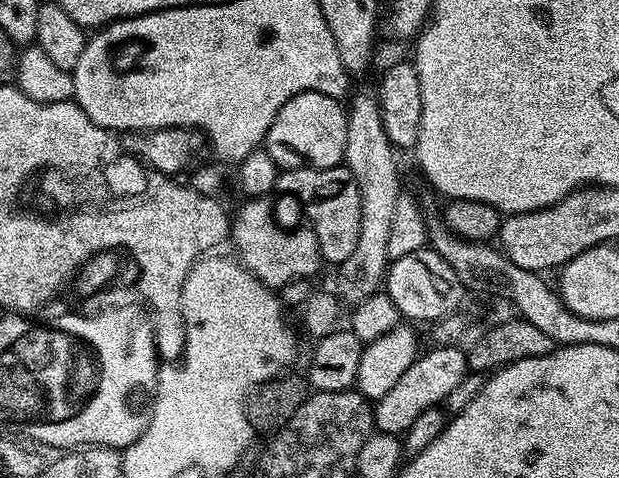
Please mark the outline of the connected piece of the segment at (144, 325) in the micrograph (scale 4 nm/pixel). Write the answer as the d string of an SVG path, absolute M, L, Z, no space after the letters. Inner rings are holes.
M108 313L102 318L97 318L94 323L91 321L70 321L68 331L78 333L82 337L92 341L102 357L104 363L104 375L100 383L98 397L94 403L88 407L87 417L79 420L66 421L62 425L46 425L46 427L36 427L32 433L48 443L56 445L70 445L81 441L98 441L102 447L110 447L114 450L125 450L130 444L134 444L144 433L144 429L150 424L149 414L141 413L143 393L151 392L158 383L158 372L160 370L160 359L157 354L157 347L154 341L154 327L151 316L140 317L138 313Z

